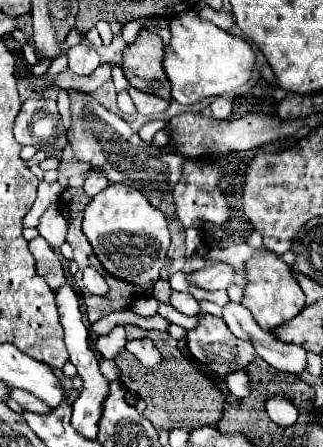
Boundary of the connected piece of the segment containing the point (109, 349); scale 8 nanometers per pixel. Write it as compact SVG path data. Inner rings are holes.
M114 327L108 335L102 335L96 339L94 349L104 357L104 359L114 359L126 345L126 333L124 327Z

